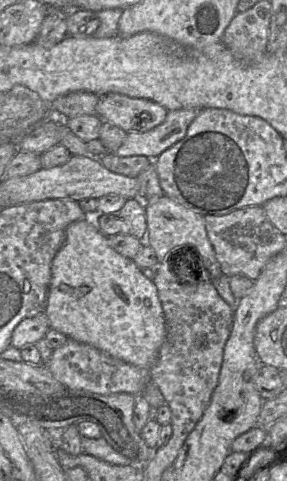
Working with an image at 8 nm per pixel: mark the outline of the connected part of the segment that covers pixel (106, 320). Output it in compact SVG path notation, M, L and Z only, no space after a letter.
M91 217L66 228L64 243L51 263L44 315L50 329L140 367L152 367L166 337L165 317L153 279L148 279L132 259L112 249Z

